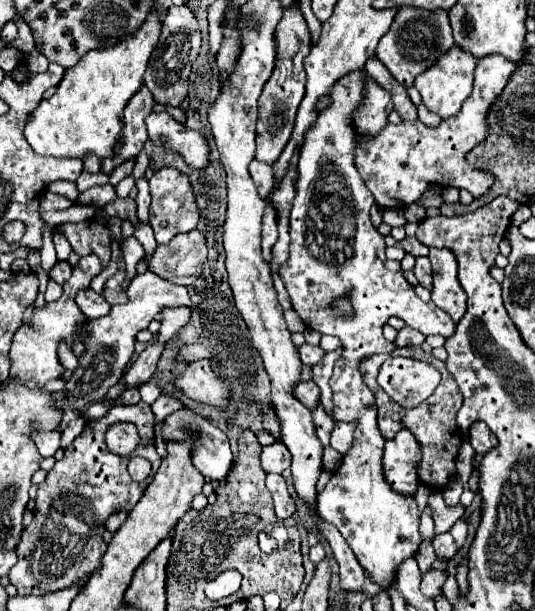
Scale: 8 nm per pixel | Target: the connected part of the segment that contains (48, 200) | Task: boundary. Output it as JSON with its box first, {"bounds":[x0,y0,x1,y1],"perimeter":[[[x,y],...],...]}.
{"bounds":[40,191,70,211],"perimeter":[[[44,191],[40,197],[40,205],[48,211],[48,209],[68,209],[70,207],[70,199],[62,197],[62,195],[54,195],[50,191]]]}

